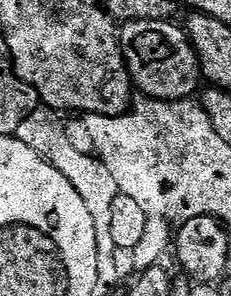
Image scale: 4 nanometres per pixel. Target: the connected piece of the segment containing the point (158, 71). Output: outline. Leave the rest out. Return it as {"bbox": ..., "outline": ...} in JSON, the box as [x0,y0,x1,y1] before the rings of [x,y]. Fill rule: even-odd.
{"bbox":[121,20,201,100],"outline":[[[162,20],[161,22],[133,22],[122,25],[121,40],[135,42],[135,69],[127,66],[136,89],[139,88],[144,97],[153,100],[185,100],[194,97],[200,87],[201,80],[193,80],[193,58],[195,47],[178,23]],[[153,52],[171,52],[167,58],[153,56]]]}

